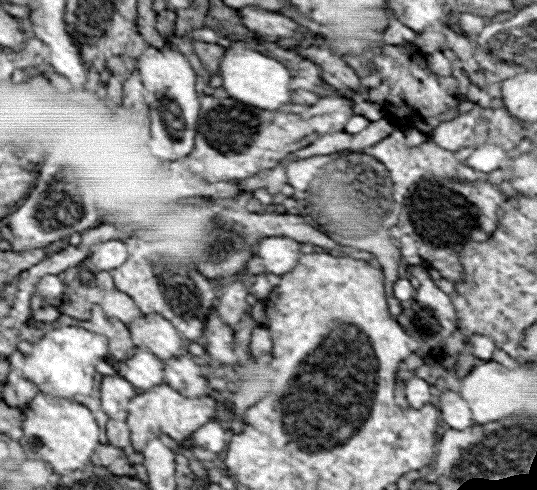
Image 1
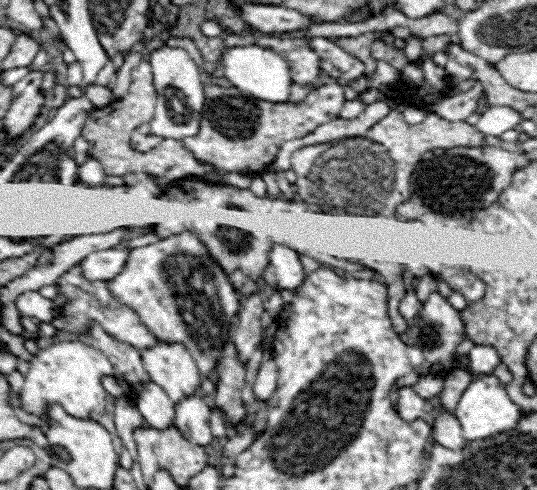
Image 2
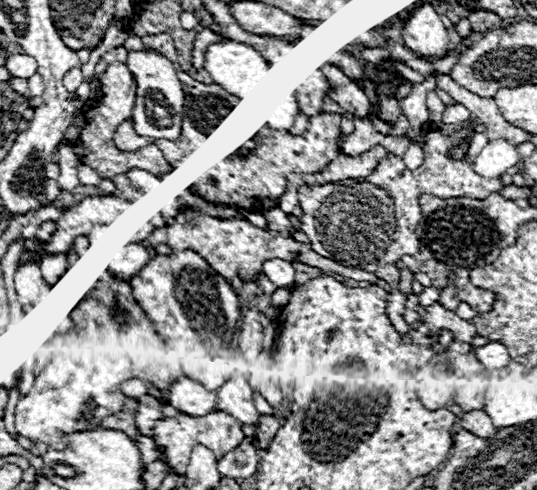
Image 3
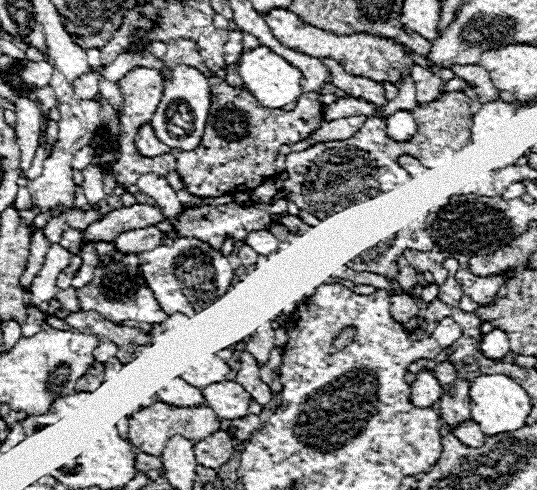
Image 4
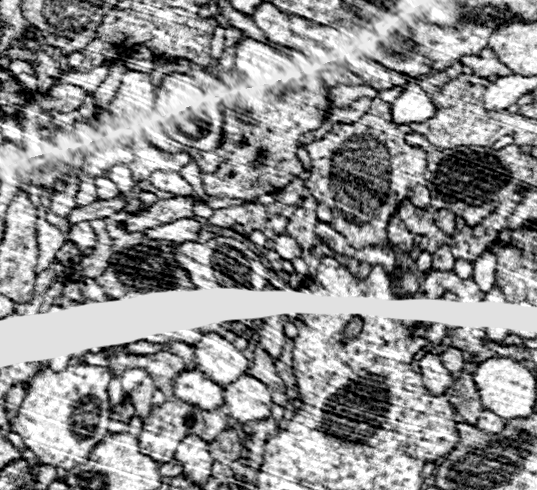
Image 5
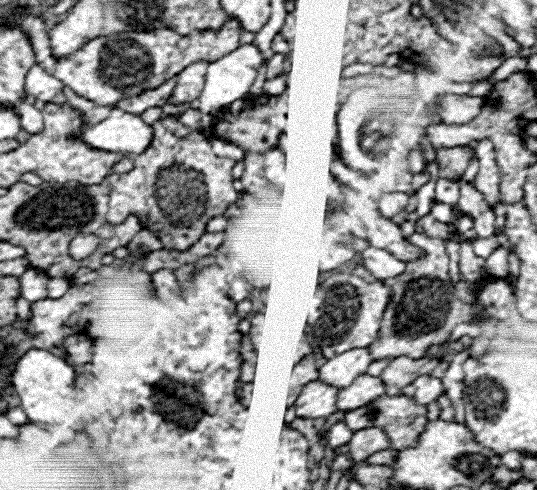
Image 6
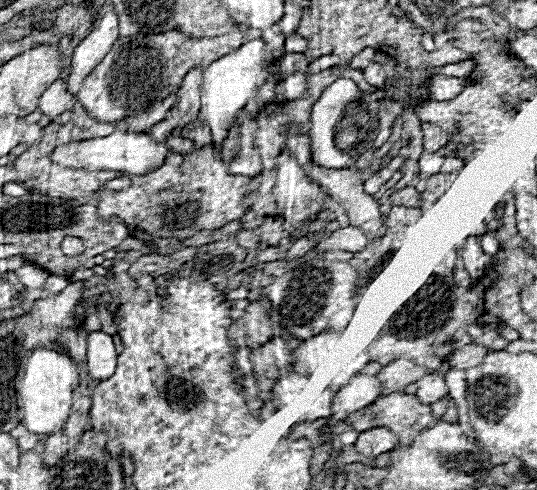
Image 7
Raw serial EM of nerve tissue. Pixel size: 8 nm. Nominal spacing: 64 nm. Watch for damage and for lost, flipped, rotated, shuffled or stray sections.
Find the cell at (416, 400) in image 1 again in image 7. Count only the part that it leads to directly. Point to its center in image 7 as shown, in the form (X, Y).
(101, 354)

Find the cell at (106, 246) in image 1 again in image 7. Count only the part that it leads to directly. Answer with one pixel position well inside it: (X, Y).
(350, 240)

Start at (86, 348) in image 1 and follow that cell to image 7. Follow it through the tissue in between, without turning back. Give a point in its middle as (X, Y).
(515, 404)

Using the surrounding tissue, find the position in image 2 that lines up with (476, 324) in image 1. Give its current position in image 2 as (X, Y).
(480, 336)

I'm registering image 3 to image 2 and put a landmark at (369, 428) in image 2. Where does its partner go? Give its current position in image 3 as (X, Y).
(389, 422)

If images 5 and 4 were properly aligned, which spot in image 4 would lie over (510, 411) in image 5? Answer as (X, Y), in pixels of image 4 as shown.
(496, 429)

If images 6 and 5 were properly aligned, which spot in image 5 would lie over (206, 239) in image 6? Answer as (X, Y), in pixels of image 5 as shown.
(338, 236)

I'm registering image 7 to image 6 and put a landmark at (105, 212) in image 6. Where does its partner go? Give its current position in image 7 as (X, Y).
(92, 220)

